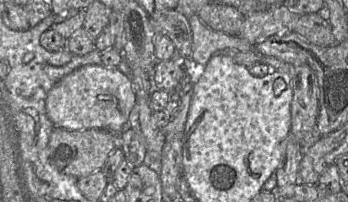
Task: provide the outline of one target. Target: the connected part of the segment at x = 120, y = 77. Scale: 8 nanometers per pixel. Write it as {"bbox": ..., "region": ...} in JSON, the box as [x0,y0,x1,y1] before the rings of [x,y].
{"bbox":[46,65,137,134],"region":[[[85,65],[64,76],[49,91],[46,114],[55,127],[67,130],[105,129],[119,134],[137,101],[132,80],[118,67]]]}

